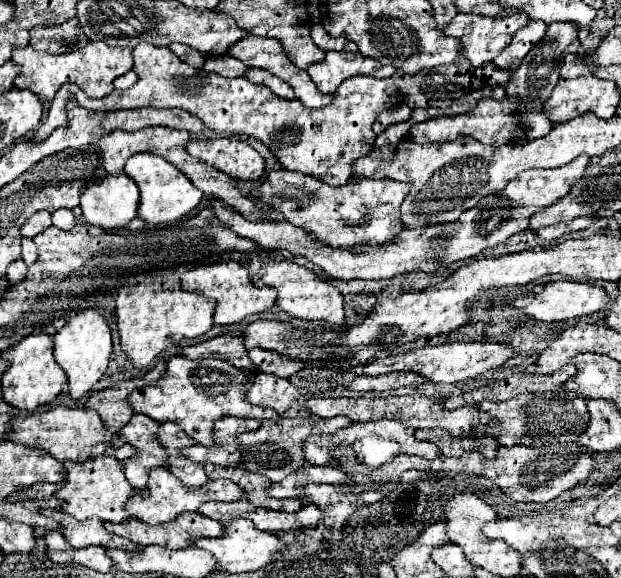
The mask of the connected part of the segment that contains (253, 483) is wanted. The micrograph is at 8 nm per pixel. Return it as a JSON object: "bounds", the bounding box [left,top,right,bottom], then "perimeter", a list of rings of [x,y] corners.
{"bounds":[203,463,271,503],"perimeter":[[[203,463],[203,467],[205,467],[205,473],[209,479],[213,479],[213,481],[229,479],[235,485],[239,485],[253,503],[259,503],[261,499],[265,499],[267,487],[271,485],[271,481],[265,479],[263,475],[245,471],[241,467],[221,467],[221,465],[213,465],[213,463]]]}

